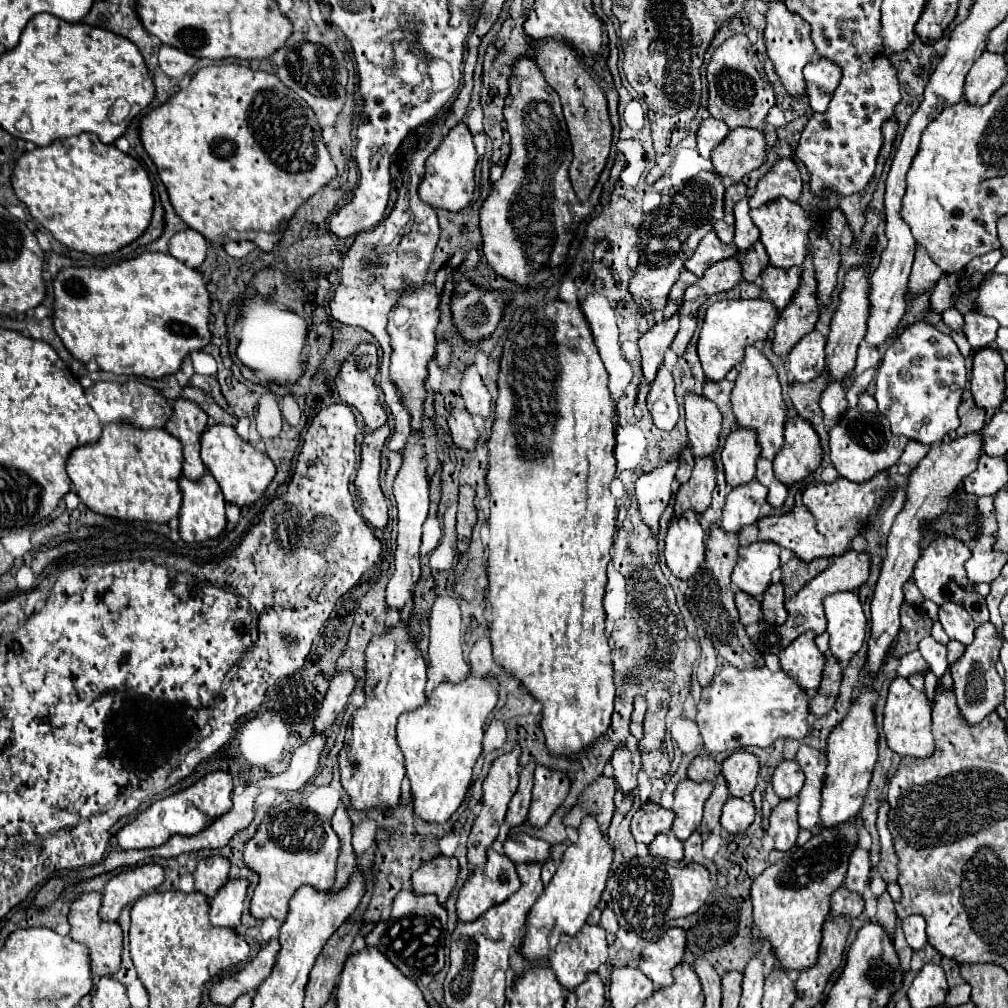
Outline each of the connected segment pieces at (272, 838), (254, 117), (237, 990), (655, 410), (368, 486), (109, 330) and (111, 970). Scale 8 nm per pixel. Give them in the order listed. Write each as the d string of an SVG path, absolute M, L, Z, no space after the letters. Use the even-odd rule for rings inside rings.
M312 810L310 816L272 816L262 820L254 838L244 848L246 866L260 876L250 904L252 916L260 920L272 916L282 922L288 914L288 900L302 884L312 884L320 890L332 888L338 852L340 840L330 820Z
M220 64L220 66L200 68L192 76L192 80L190 80L190 84L186 88L180 88L162 106L154 108L152 112L148 112L140 120L138 136L140 136L140 142L142 142L144 150L148 152L148 156L152 158L152 162L158 168L160 180L166 186L166 192L170 196L170 204L176 210L176 214L186 222L186 226L190 226L192 230L196 230L202 236L206 236L206 240L210 240L212 244L220 244L220 246L226 244L236 234L238 238L252 240L260 250L270 252L276 246L276 240L278 240L278 232L276 230L278 230L280 222L284 218L290 220L300 204L304 204L314 192L324 188L336 176L336 166L334 166L334 162L332 162L332 158L330 158L330 154L326 150L326 144L322 140L320 124L318 124L314 112L308 108L308 104L304 100L300 100L300 96L296 100L296 94L290 94L290 88L286 88L274 74L270 74L270 72L254 72L254 70L250 70L246 66L240 66L240 64Z
M270 940L252 960L242 966L242 970L224 974L220 980L216 980L210 986L212 1004L232 1006L240 994L256 992L256 988L270 976L278 948L278 940Z
M666 366L658 368L656 380L650 386L648 394L648 412L652 422L660 430L672 430L678 422L678 404L674 396L674 380Z
M382 426L364 436L360 446L360 468L356 472L356 494L360 500L362 518L374 526L384 528L388 522L388 504L380 490L380 452L390 434L388 426Z
M144 252L132 260L110 268L62 268L54 282L54 330L68 352L80 360L94 360L100 370L112 374L136 374L164 378L180 370L182 360L192 350L202 350L210 342L208 318L210 296L198 270L162 252Z
M88 892L78 896L68 912L70 922L70 938L86 944L90 950L90 970L94 976L112 976L120 970L120 956L122 956L122 928L118 922L104 922L98 916L98 908L102 904L102 894Z

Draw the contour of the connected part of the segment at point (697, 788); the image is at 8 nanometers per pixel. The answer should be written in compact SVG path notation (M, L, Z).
M682 780L674 790L674 814L676 820L672 824L672 832L686 840L694 830L698 830L702 822L702 808L708 800L714 784L712 782L694 782L694 780Z

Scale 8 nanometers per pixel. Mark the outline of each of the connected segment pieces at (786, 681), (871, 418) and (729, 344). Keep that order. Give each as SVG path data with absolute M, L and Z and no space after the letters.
M766 666L740 670L722 668L712 682L702 688L696 724L704 738L704 748L712 754L734 752L748 746L766 748L778 738L806 738L810 732L810 696L786 672L770 672Z
M862 392L858 396L856 408L848 408L842 414L842 418L836 422L836 426L830 430L830 460L840 476L852 482L866 482L876 472L882 472L894 466L902 456L906 442L908 442L906 436L892 434L888 418L880 416L876 408L874 396Z
M718 300L708 306L698 338L698 358L706 380L722 380L744 358L744 348L764 342L768 330L778 322L780 312L768 300Z

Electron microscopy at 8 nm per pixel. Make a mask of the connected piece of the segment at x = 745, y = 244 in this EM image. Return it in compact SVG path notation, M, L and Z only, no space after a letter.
M744 196L742 200L738 200L738 204L734 206L734 218L736 218L736 236L734 236L734 244L738 246L738 250L746 250L750 248L760 232L756 228L756 224L750 218L750 206L748 206L748 196Z

